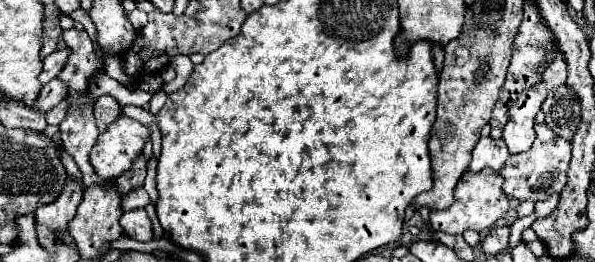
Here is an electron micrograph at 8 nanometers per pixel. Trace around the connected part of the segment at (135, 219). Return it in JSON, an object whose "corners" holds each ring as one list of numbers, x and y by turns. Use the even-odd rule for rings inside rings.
{"corners":[[132,209,132,211,126,211,122,217,120,217,120,225,124,229,124,233,136,241,150,241,154,237,152,233,152,223,146,215,144,209]]}

